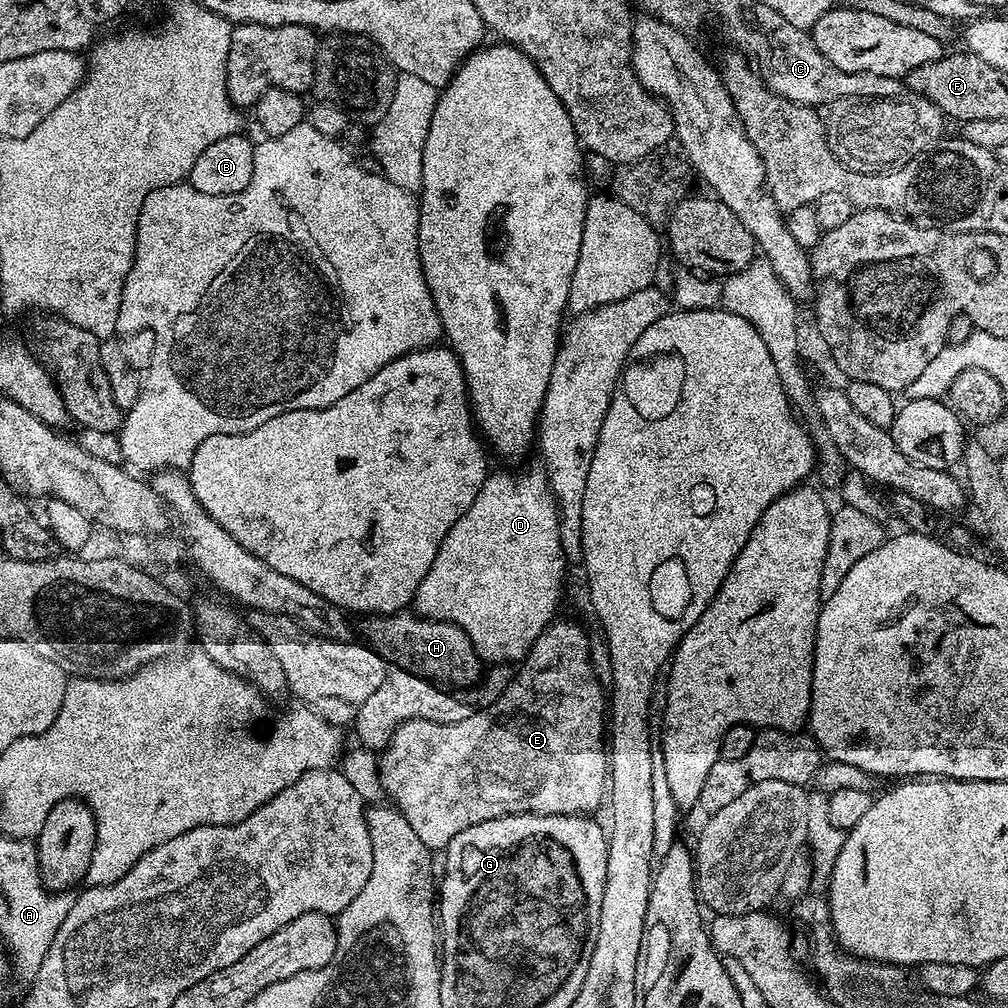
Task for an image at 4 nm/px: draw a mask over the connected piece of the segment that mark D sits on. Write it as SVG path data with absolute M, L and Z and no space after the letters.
M540 466L525 472L493 471L470 502L470 510L446 534L434 566L418 586L415 611L421 617L443 620L463 630L481 661L493 660L490 662L496 666L507 665L510 660L523 661L556 614L560 560L560 510L552 497L547 471Z

